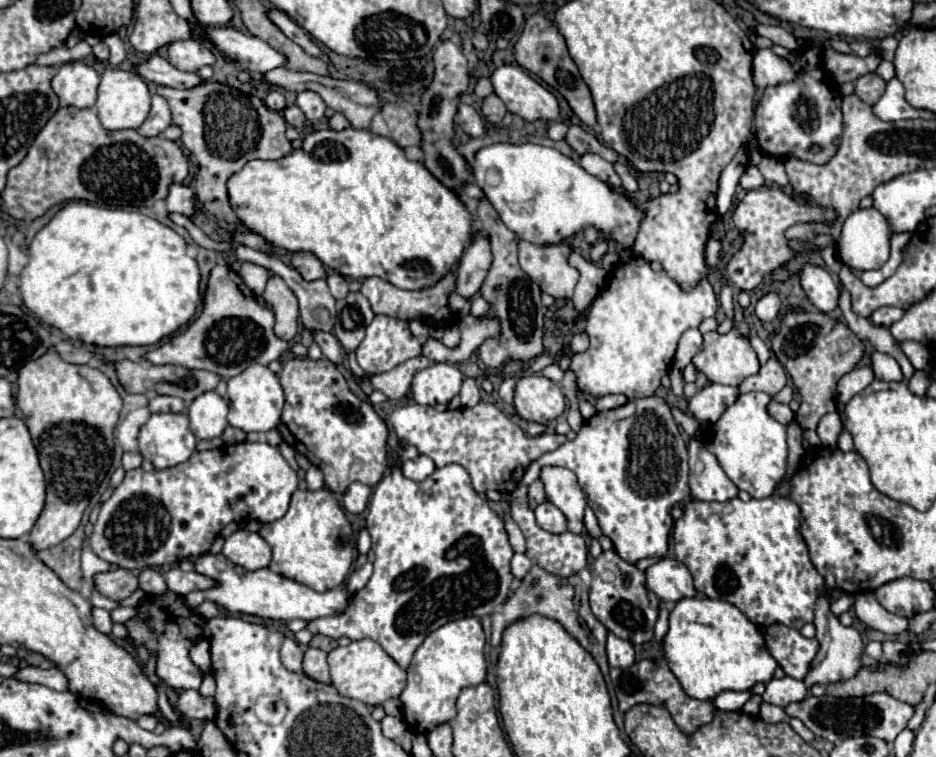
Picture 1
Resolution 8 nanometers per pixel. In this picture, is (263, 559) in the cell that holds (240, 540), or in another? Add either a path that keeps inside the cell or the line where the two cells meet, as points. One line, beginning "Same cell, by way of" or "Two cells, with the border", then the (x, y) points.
Same cell, by way of (250, 554)

